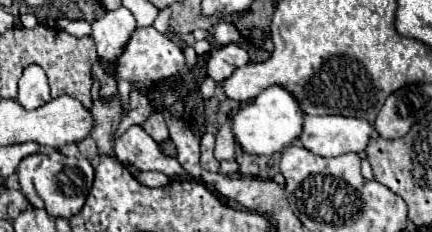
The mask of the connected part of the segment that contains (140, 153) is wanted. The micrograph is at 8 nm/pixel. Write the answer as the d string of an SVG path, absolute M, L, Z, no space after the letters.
M131 125L117 141L115 155L121 163L131 163L139 171L161 171L169 177L185 177L187 171L173 157L165 157L157 143L139 125Z

